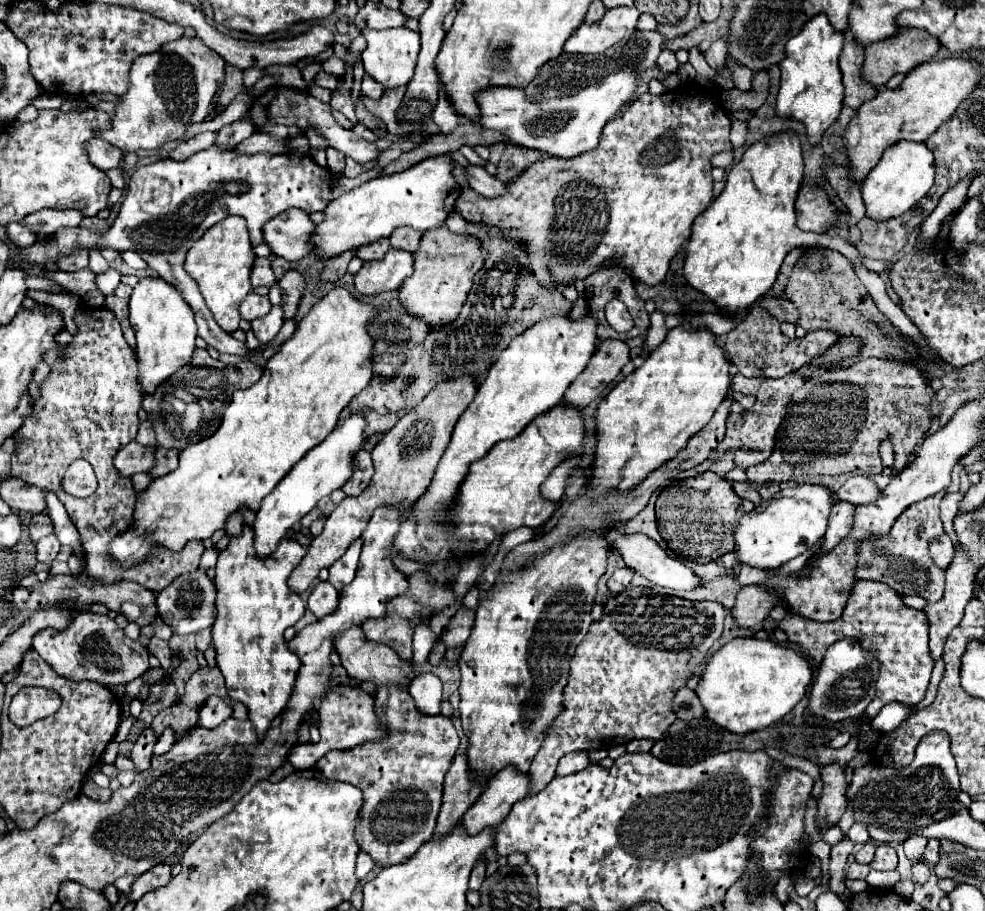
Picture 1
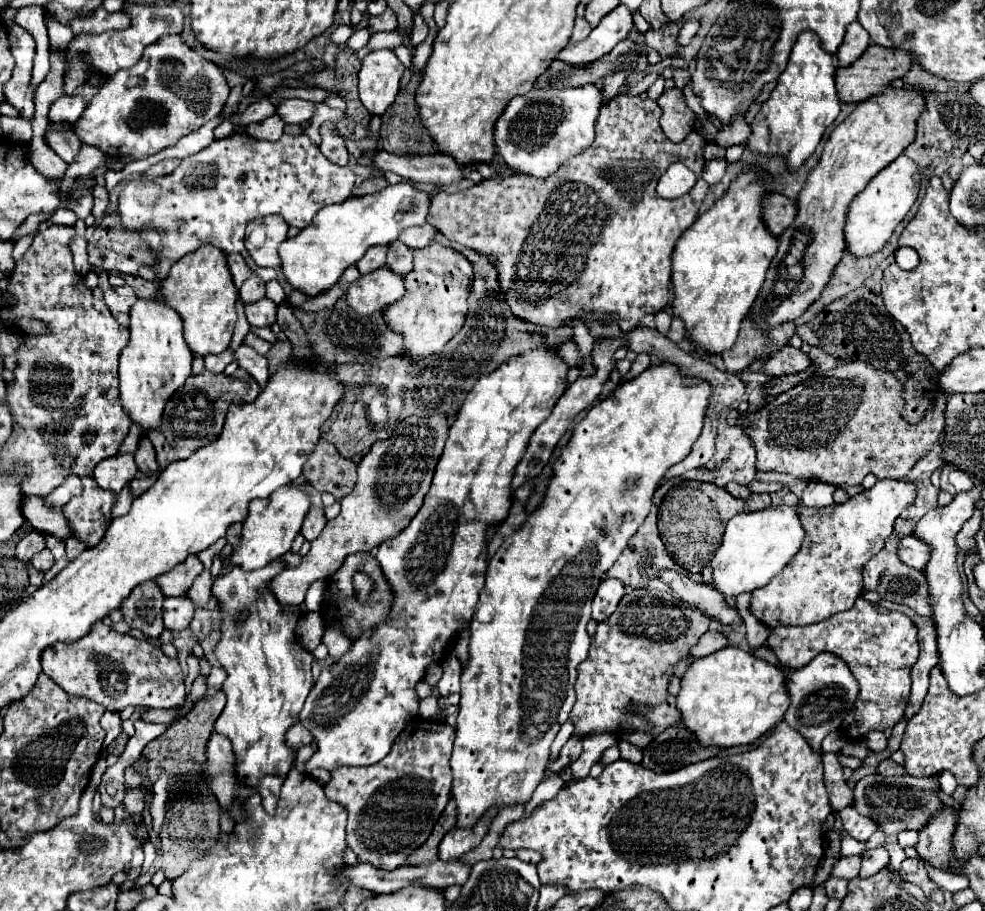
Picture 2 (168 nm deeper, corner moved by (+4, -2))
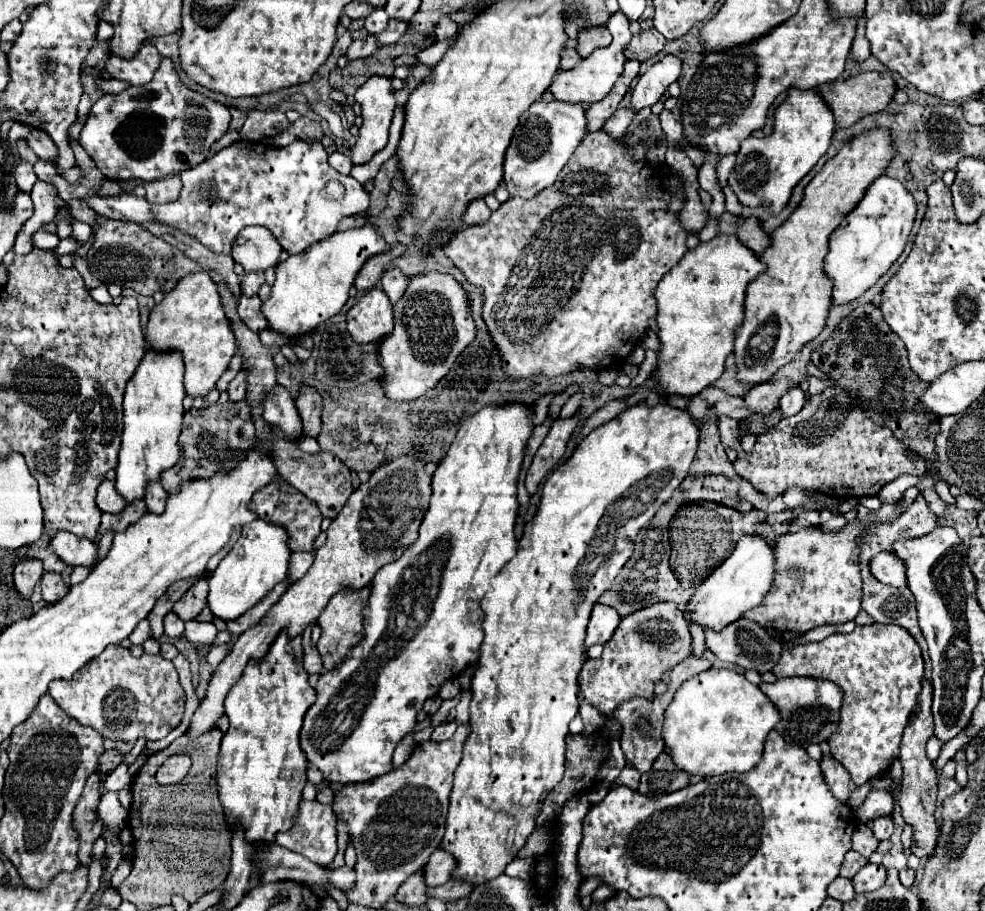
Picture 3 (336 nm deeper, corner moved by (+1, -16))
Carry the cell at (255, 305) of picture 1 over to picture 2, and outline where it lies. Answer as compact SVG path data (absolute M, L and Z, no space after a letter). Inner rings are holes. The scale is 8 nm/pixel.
M251 272L251 276L243 282L243 286L239 290L239 296L243 298L245 304L261 300L265 296L265 282L255 272Z

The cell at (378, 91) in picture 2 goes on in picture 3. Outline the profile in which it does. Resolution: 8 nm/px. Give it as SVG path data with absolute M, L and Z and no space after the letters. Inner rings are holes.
M372 76L356 92L356 102L362 106L362 126L358 142L352 148L352 162L364 164L388 142L388 128L394 116L396 100L392 80L386 76Z

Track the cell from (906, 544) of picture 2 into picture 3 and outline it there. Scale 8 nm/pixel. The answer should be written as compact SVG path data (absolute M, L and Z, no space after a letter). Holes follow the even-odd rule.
M880 552L872 558L874 576L890 586L906 586L906 564L894 552Z

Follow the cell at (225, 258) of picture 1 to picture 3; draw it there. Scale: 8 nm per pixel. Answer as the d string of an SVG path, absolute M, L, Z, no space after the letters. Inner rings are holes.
M208 272L188 274L174 290L164 294L164 300L150 312L146 340L154 350L180 350L184 354L186 394L204 396L216 386L236 354L236 338L232 324L226 318L218 284L208 276Z

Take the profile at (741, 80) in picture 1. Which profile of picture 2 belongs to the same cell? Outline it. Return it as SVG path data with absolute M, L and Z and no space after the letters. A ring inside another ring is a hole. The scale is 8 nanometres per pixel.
M737 116L729 126L723 126L723 130L717 132L717 144L723 148L729 148L733 144L743 144L749 134L751 134L751 130L745 124L745 118Z

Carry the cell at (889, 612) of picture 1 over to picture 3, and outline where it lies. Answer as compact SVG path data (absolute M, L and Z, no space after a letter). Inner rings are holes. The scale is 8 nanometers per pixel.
M870 624L870 626L856 626L850 634L832 634L822 642L808 642L794 648L784 648L780 654L778 664L774 666L776 678L788 676L816 676L822 680L832 680L844 690L842 702L842 716L838 732L828 740L830 752L838 758L852 776L856 786L868 782L872 776L886 772L890 768L892 758L898 756L902 732L910 720L910 714L916 706L916 698L920 692L920 682L924 676L924 660L918 642L906 628L898 624Z

